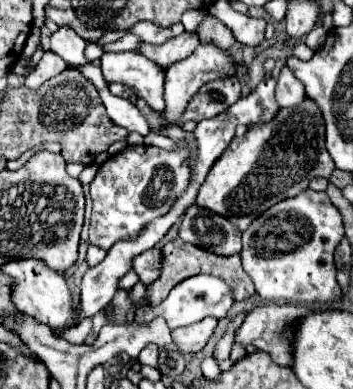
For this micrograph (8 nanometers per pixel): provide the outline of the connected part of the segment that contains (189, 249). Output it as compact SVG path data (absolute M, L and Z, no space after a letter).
M174 238L172 242L164 244L160 252L162 252L160 276L158 276L158 280L154 280L152 284L146 286L146 298L148 298L150 306L158 306L178 282L182 282L182 280L186 280L190 276L196 276L196 274L210 274L210 276L222 278L232 288L232 294L234 294L236 302L246 300L246 298L250 298L254 294L254 284L248 278L248 274L244 272L238 254L234 254L234 256L218 256L218 254L206 252L206 250L194 246L194 244L188 244L188 242L180 240L180 238Z

